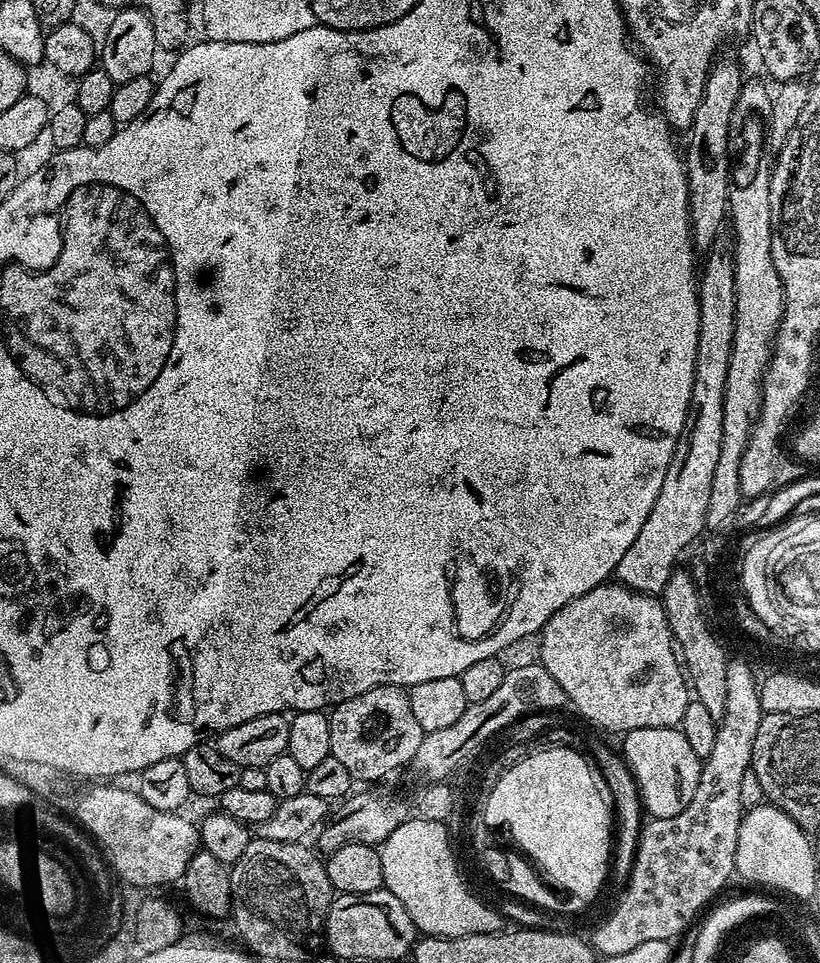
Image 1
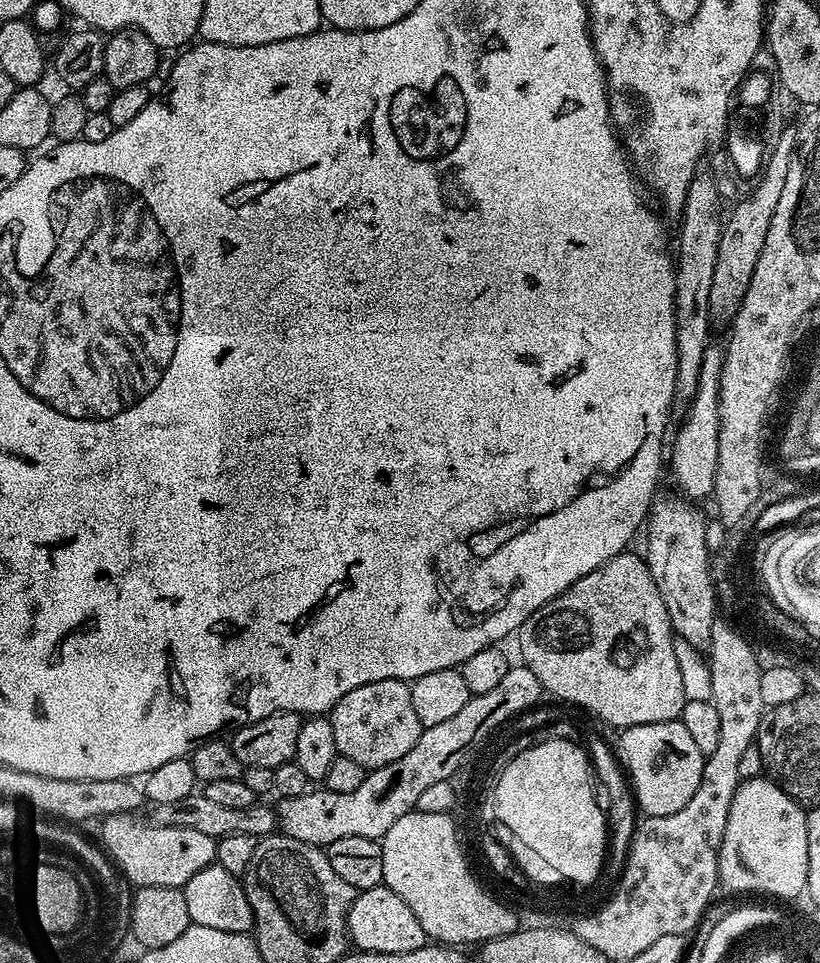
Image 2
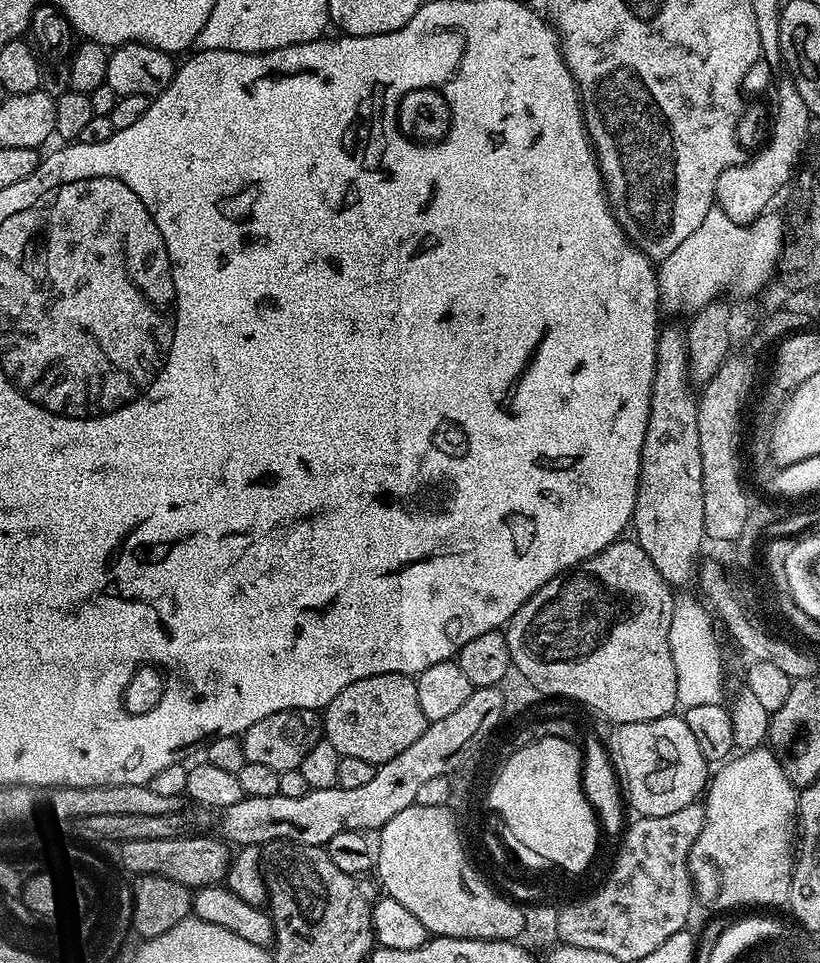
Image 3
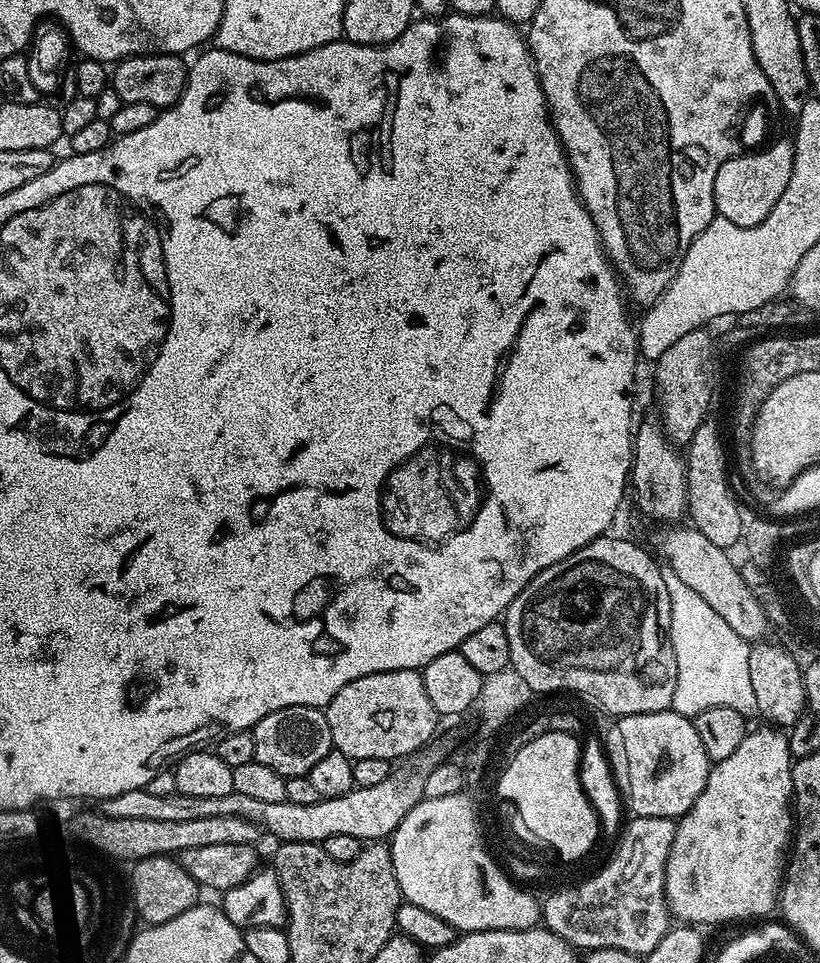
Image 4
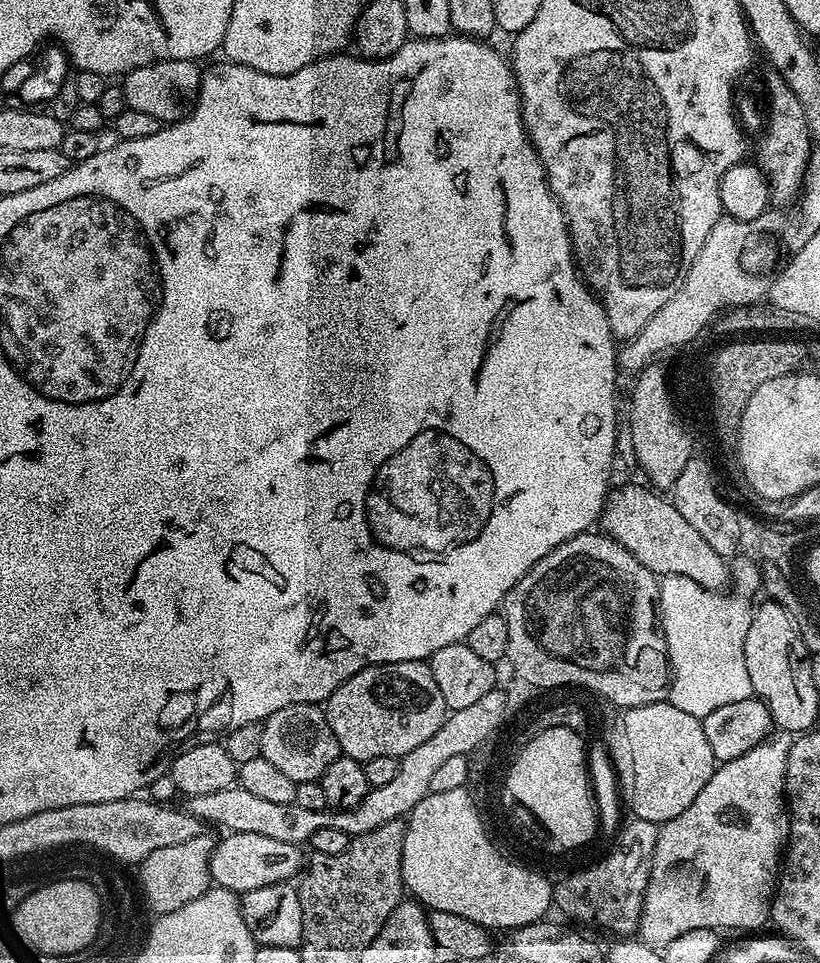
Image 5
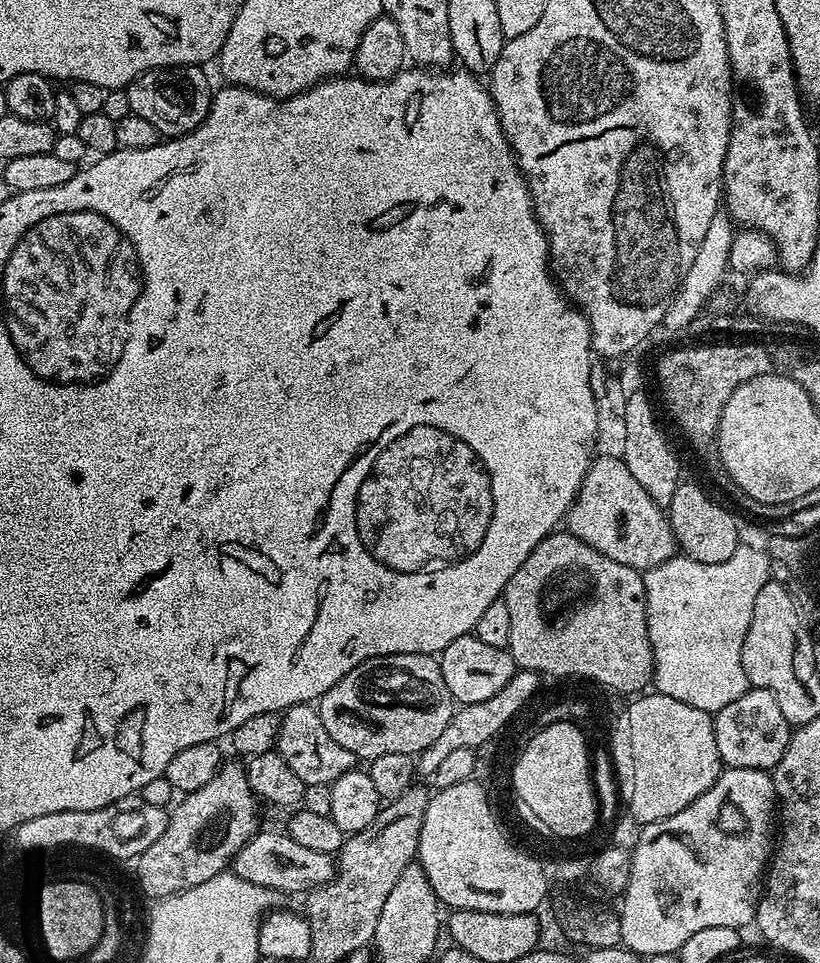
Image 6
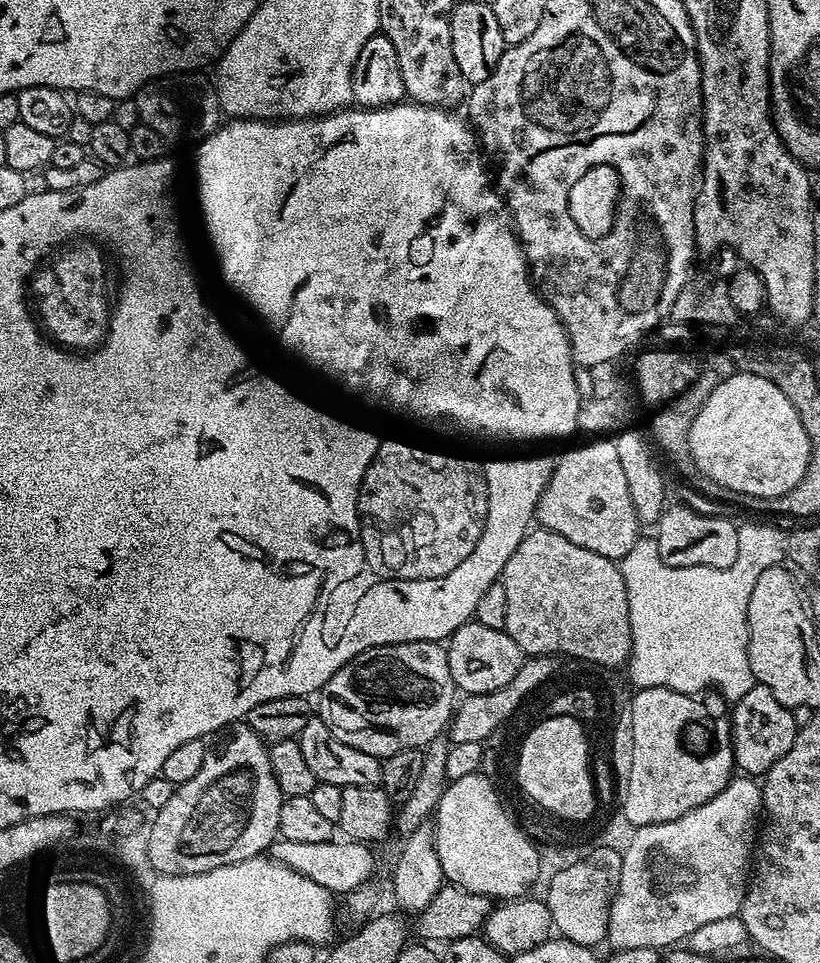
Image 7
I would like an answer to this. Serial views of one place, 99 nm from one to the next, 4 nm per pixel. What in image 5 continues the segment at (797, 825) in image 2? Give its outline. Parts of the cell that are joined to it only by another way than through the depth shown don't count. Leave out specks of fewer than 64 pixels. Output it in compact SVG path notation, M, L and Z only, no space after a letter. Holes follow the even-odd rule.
M776 730L768 735L761 744L754 746L754 750L748 750L746 754L742 754L733 760L723 761L717 767L716 773L710 778L710 782L706 782L706 786L702 786L702 790L698 790L698 798L694 798L694 802L690 802L690 806L686 806L686 810L682 810L682 814L678 814L678 818L670 818L665 824L659 825L660 833L658 834L658 842L654 846L638 929L639 939L643 940L645 944L663 946L674 942L674 938L678 938L678 934L687 934L690 930L760 928L764 923L766 925L769 923L774 889L778 883L778 869L781 867L782 857L785 855L788 842L788 821L790 817L786 807L784 779L786 778L786 762L790 758L793 739L793 733Z

